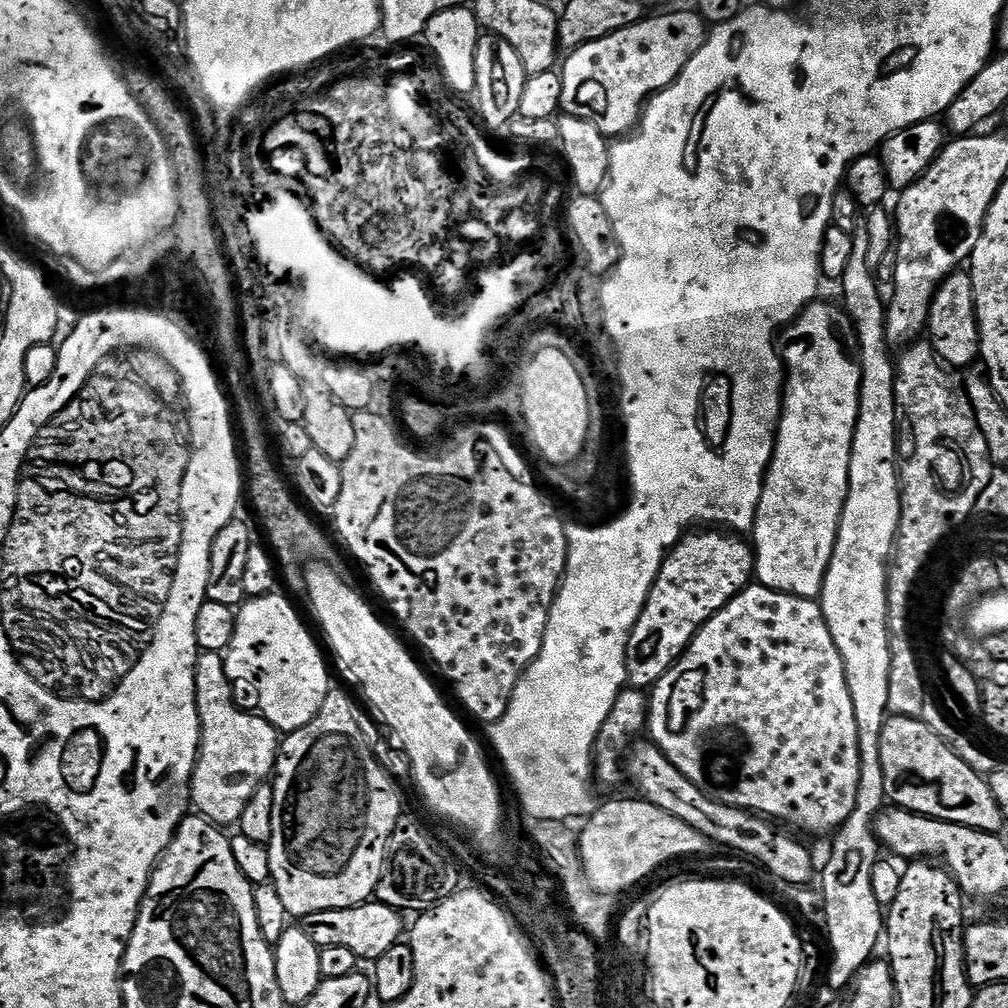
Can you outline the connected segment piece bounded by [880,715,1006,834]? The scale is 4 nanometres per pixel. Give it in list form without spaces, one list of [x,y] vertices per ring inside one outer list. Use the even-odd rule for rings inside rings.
[[[889,715],[882,730],[882,774],[886,778],[888,800],[897,808],[917,812],[942,822],[976,828],[980,832],[1003,833],[1006,817],[992,793],[992,785],[983,775],[975,772],[955,749],[920,718]]]

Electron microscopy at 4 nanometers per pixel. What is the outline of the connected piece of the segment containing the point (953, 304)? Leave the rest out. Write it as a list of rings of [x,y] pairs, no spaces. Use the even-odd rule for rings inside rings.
[[[957,270],[949,274],[936,291],[928,315],[927,335],[932,349],[945,365],[956,370],[964,370],[981,359],[980,327],[976,321],[976,303],[972,278],[967,271]]]

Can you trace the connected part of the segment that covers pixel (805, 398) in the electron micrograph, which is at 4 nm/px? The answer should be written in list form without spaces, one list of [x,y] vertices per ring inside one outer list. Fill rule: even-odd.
[[[813,302],[809,304],[786,328],[786,333],[788,332],[788,349],[783,349],[782,352],[786,373],[786,379],[784,381],[784,410],[780,413],[780,425],[776,427],[776,449],[772,455],[772,465],[768,467],[768,475],[764,478],[762,498],[758,502],[756,521],[750,533],[750,543],[756,557],[756,567],[754,569],[755,579],[759,583],[767,586],[770,590],[785,592],[791,596],[801,596],[807,600],[816,600],[819,597],[822,586],[824,585],[824,579],[826,578],[826,570],[830,566],[830,558],[834,554],[834,546],[838,538],[840,515],[844,509],[846,494],[848,493],[850,450],[854,442],[854,426],[858,422],[858,402],[860,401],[860,361],[854,355],[853,349],[851,352],[844,344],[820,344],[820,336],[822,339],[828,340],[835,334],[836,328],[840,332],[851,333],[854,328],[853,323],[839,307],[836,309],[832,304],[820,303]]]

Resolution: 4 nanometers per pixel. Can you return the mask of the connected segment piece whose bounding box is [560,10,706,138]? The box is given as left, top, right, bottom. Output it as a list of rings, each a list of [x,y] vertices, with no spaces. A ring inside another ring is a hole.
[[[695,10],[689,12],[668,12],[665,16],[652,16],[639,20],[637,24],[626,26],[622,30],[618,30],[614,34],[610,34],[606,38],[598,38],[594,42],[584,44],[580,48],[571,49],[567,53],[568,61],[565,62],[560,77],[562,78],[562,102],[560,107],[563,115],[573,116],[574,118],[582,118],[582,122],[590,122],[590,126],[595,126],[600,133],[606,138],[624,138],[629,135],[639,125],[640,117],[644,114],[644,106],[666,86],[670,86],[682,74],[682,70],[686,66],[686,62],[690,62],[690,58],[703,46],[706,39],[706,25],[700,13]]]

